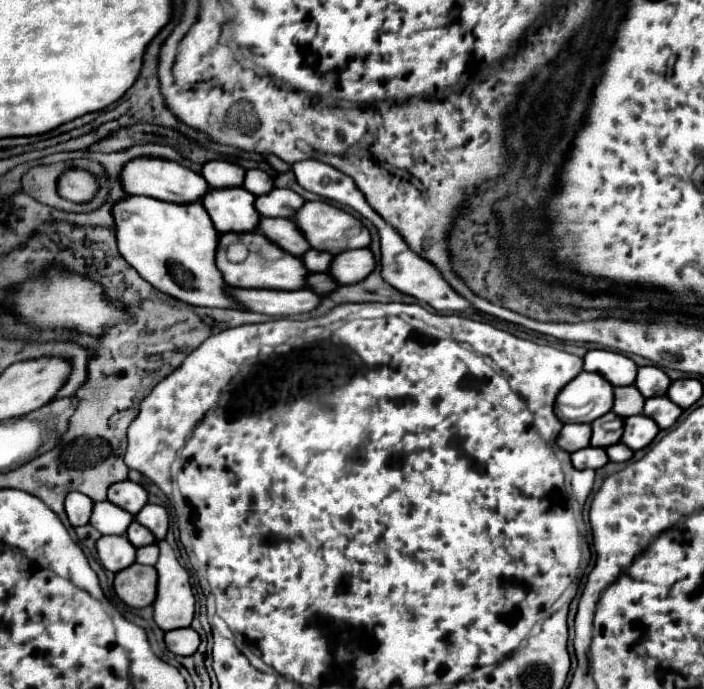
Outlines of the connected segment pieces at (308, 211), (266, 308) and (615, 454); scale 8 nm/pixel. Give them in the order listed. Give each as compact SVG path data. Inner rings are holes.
M307 201L301 209L301 213L297 213L297 217L293 217L293 221L303 231L303 235L311 243L311 247L317 251L329 251L329 253L337 255L337 253L343 253L349 249L369 247L369 243L371 243L371 233L359 219L355 219L347 211L333 207L325 201Z
M229 289L249 311L265 313L271 317L293 317L311 313L319 307L321 297L311 289L301 291L273 291L273 289Z
M621 441L617 445L609 445L609 449L605 449L609 455L609 461L629 461L633 457L633 451L623 445Z

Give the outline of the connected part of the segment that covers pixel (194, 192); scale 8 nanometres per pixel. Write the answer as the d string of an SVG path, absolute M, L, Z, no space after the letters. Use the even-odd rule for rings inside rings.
M141 157L141 159L133 159L131 163L127 163L125 169L121 171L121 183L123 183L125 193L129 195L145 195L145 197L153 197L159 201L167 201L167 203L179 203L179 205L197 203L209 191L207 181L199 173L179 163L157 159L157 157Z

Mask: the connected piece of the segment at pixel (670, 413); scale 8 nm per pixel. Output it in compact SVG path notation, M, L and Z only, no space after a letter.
M651 397L645 401L645 409L643 409L643 415L651 417L659 429L669 429L677 417L683 413L683 409L679 405L675 405L669 397Z

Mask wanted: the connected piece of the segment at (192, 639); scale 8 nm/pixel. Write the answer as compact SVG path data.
M183 627L183 629L173 629L165 633L165 643L167 649L173 651L175 655L193 655L199 647L199 633L191 627Z

